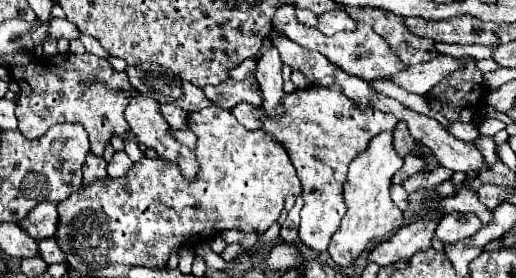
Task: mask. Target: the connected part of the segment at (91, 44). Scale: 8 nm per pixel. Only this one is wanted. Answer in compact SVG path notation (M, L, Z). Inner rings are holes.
M80 33L80 41L83 43L86 52L97 55L98 57L107 59L109 53L100 45L99 41L95 38L86 36Z

